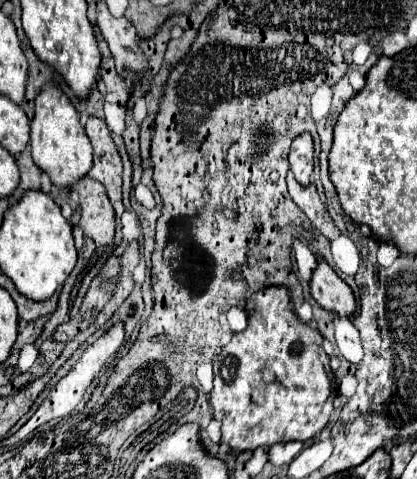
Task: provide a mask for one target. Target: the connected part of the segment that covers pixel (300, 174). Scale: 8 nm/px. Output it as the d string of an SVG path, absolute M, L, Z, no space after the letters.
M305 132L293 140L291 152L289 152L289 166L295 174L295 180L301 186L309 186L311 174L313 174L313 140Z

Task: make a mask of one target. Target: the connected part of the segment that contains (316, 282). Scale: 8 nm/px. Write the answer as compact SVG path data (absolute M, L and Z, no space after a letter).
M323 258L317 260L317 268L311 276L311 294L329 312L339 312L343 316L355 312L353 290Z

